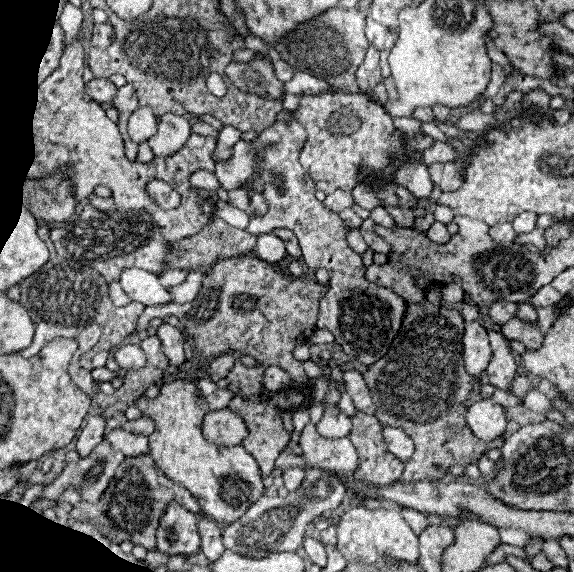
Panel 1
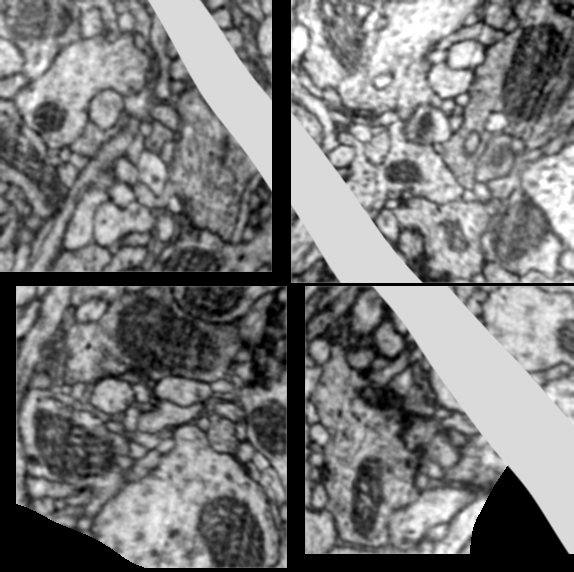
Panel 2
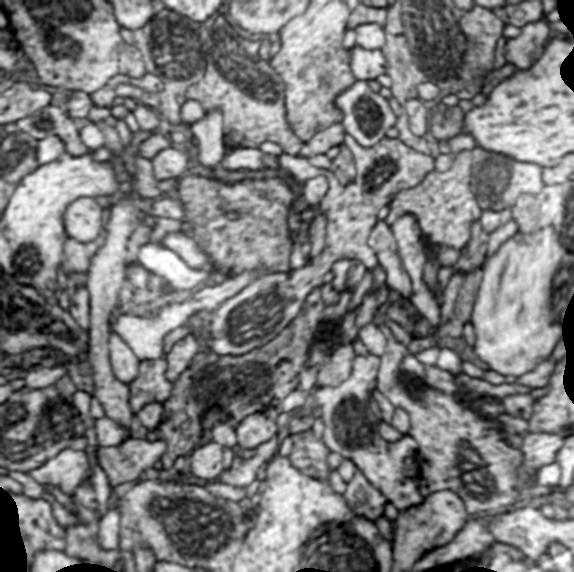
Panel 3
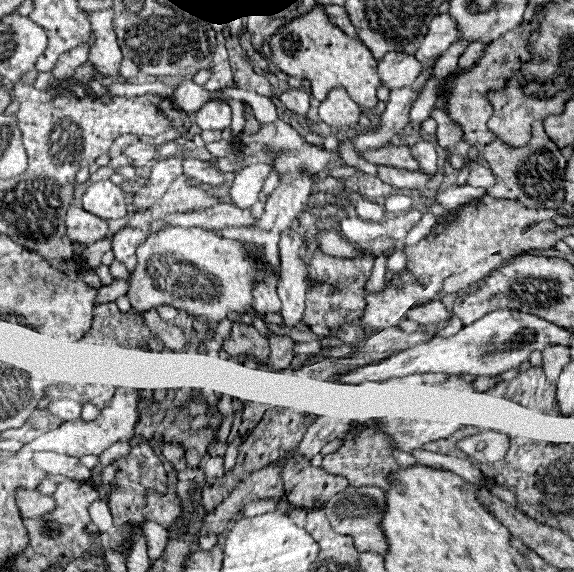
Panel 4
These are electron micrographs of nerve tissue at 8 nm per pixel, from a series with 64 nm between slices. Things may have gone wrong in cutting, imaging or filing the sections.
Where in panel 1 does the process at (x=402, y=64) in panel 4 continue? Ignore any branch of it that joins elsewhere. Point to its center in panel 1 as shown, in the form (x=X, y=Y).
(x=130, y=443)

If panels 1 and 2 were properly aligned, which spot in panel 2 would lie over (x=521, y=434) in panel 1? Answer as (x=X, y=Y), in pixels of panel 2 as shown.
(x=103, y=427)

